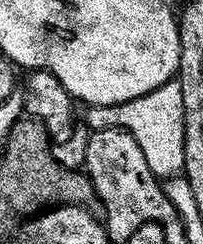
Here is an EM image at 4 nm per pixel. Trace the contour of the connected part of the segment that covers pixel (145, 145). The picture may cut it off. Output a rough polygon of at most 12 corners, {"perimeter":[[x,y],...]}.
{"perimeter":[[175,79],[121,105],[90,105],[90,130],[126,129],[159,179],[184,170]]}

